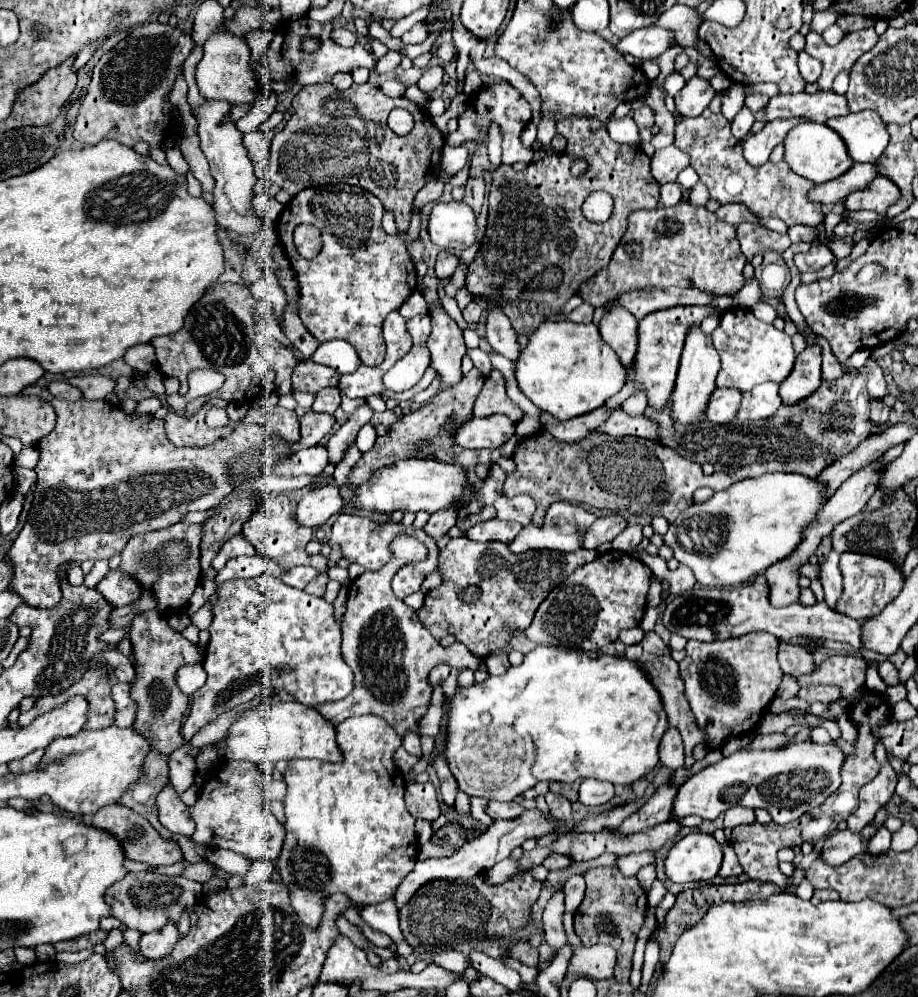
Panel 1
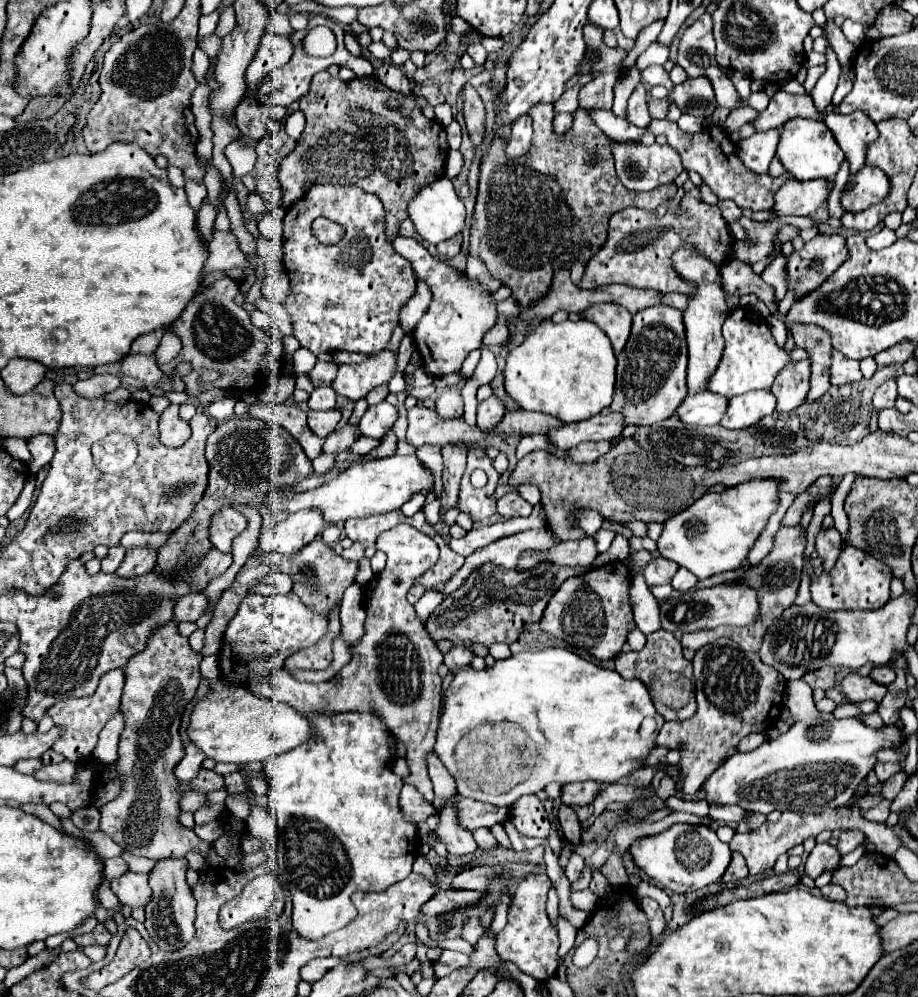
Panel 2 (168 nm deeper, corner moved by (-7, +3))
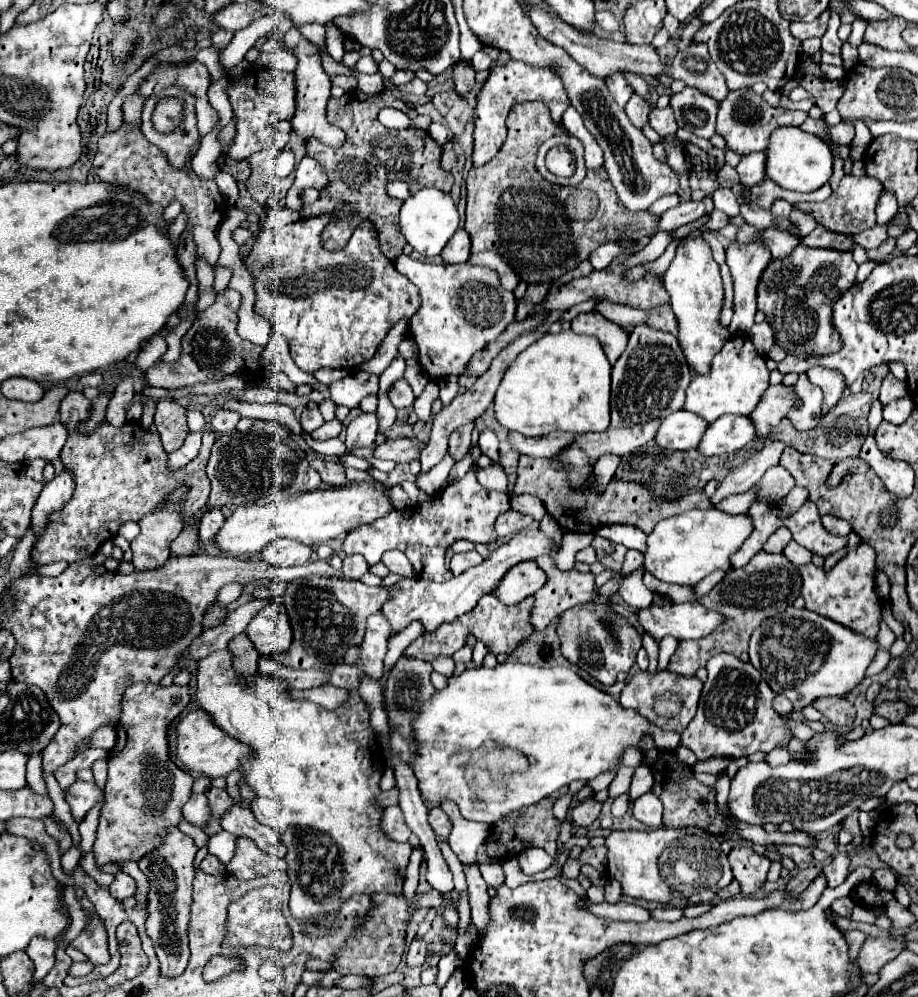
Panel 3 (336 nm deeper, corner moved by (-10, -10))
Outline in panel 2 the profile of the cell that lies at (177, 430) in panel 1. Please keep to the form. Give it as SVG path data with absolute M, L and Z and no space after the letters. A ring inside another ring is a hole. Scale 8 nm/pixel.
M169 405L159 417L159 439L167 447L181 447L191 435L189 423L179 419L179 405Z

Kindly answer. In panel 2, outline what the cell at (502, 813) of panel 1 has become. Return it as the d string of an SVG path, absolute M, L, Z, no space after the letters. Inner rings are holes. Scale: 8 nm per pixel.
M463 797L455 801L455 809L457 809L459 825L463 825L463 829L469 831L475 831L479 827L493 827L507 819L507 809Z

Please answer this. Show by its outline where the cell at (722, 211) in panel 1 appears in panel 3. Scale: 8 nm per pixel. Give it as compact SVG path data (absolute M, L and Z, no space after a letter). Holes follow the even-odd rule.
M715 208L712 214L710 214L710 220L706 222L706 226L700 228L700 231L720 230L720 228L724 228L724 226L728 226L728 224L730 224L730 216Z

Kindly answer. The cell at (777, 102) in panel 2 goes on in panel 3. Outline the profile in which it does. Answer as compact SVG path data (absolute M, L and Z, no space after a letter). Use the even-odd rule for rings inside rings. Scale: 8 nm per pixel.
M740 88L740 90L732 90L726 96L726 100L720 104L716 134L720 134L726 140L728 150L734 150L740 154L750 154L750 152L766 150L770 134L776 128L800 126L806 118L808 118L806 112L800 112L800 110L786 110L784 112L782 108L772 108L760 96L752 94L750 88Z

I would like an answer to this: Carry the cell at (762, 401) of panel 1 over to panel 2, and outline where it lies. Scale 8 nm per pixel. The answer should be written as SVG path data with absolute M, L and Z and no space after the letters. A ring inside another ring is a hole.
M759 389L755 393L743 393L729 399L719 425L725 429L747 429L771 413L775 413L775 397L771 397L769 389Z

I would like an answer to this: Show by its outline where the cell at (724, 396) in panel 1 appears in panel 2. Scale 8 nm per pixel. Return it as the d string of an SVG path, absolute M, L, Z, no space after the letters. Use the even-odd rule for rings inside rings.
M701 391L687 395L675 409L675 417L687 425L717 425L725 413L727 399Z

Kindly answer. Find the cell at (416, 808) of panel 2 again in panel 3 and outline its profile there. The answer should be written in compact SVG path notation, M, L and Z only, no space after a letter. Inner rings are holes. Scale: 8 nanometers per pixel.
M388 806L382 814L382 830L394 838L396 842L408 842L412 836L412 830L406 826L402 818L402 808L400 806Z

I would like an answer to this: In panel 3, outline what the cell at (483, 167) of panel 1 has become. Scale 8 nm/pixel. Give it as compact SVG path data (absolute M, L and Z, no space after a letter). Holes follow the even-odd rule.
M458 64L454 68L454 80L456 80L456 92L468 94L474 88L474 70L466 64Z

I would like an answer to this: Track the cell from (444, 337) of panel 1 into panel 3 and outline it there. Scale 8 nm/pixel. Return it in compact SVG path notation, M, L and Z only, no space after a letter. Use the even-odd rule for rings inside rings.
M406 254L396 258L396 268L400 274L404 274L414 286L418 286L422 304L418 312L410 318L410 336L418 346L418 362L420 368L426 376L432 380L440 380L446 376L462 376L466 372L466 366L470 364L470 358L486 346L486 342L492 342L506 330L510 322L514 322L514 312L516 312L516 302L514 294L504 290L498 282L498 276L484 268L484 266L470 266L466 264L428 264L414 260Z

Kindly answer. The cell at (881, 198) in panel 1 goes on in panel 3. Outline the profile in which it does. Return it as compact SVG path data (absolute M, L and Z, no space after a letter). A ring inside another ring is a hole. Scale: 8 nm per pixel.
M844 176L840 186L830 194L830 198L826 198L824 202L802 202L798 204L800 210L806 210L810 214L814 214L816 222L818 224L824 224L826 228L834 230L834 232L840 232L840 234L858 234L870 226L876 224L876 206L880 202L880 194L882 194L884 186L882 182L878 182L876 178L870 178L870 176Z

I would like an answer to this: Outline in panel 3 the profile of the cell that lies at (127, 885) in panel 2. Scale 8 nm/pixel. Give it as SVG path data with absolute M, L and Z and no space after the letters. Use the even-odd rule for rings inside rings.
M120 872L114 876L114 882L110 884L110 894L116 898L116 900L126 900L130 896L136 894L136 880L130 878L128 874Z

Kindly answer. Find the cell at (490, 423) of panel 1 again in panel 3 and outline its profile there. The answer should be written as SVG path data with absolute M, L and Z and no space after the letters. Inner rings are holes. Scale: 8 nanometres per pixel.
M418 438L388 440L374 450L374 456L382 460L394 460L396 464L410 464L414 460L420 460L420 444L422 442Z

